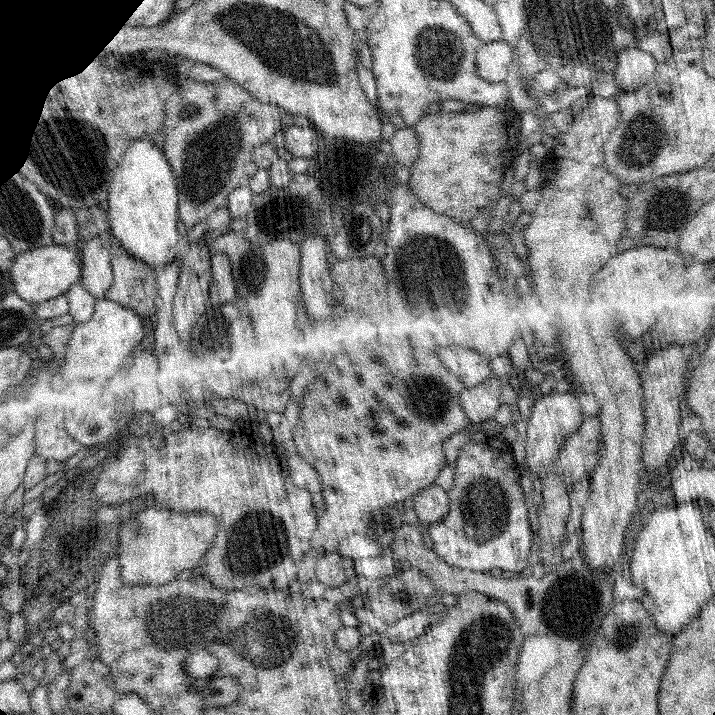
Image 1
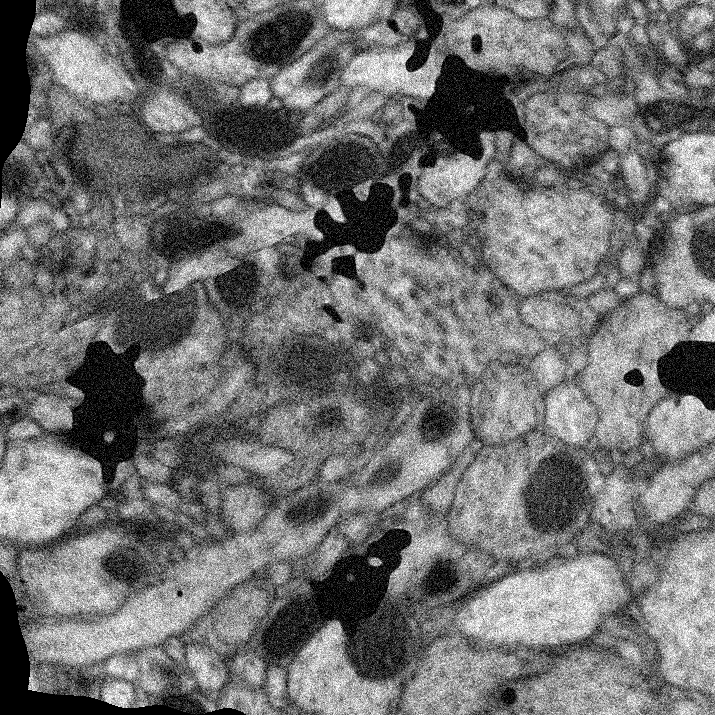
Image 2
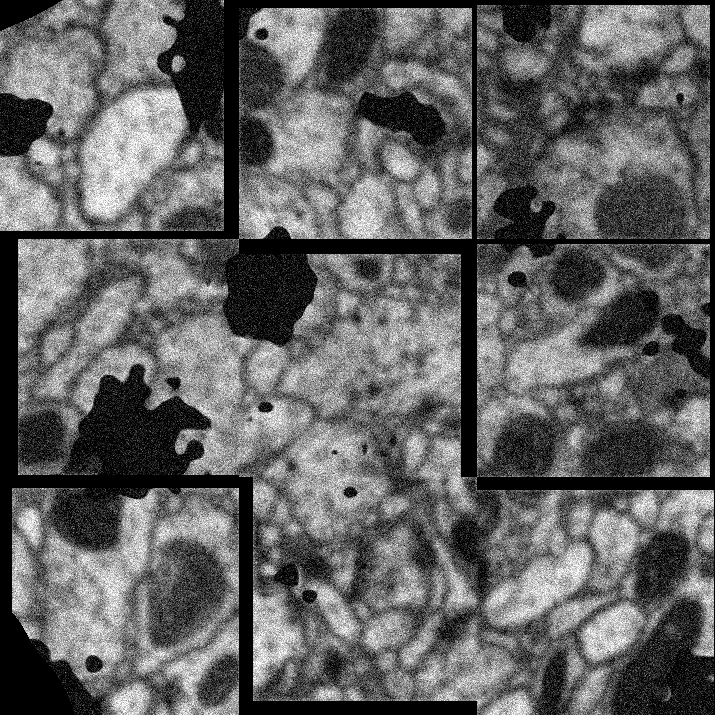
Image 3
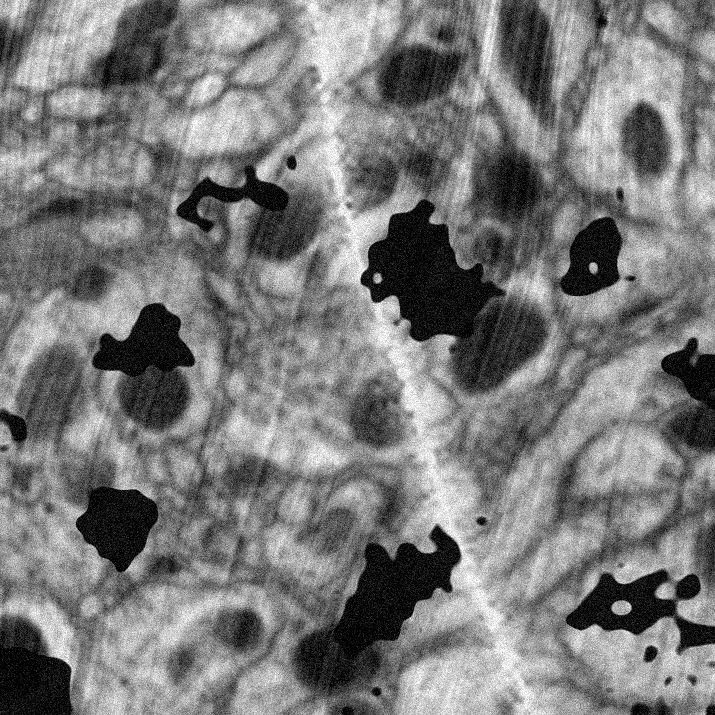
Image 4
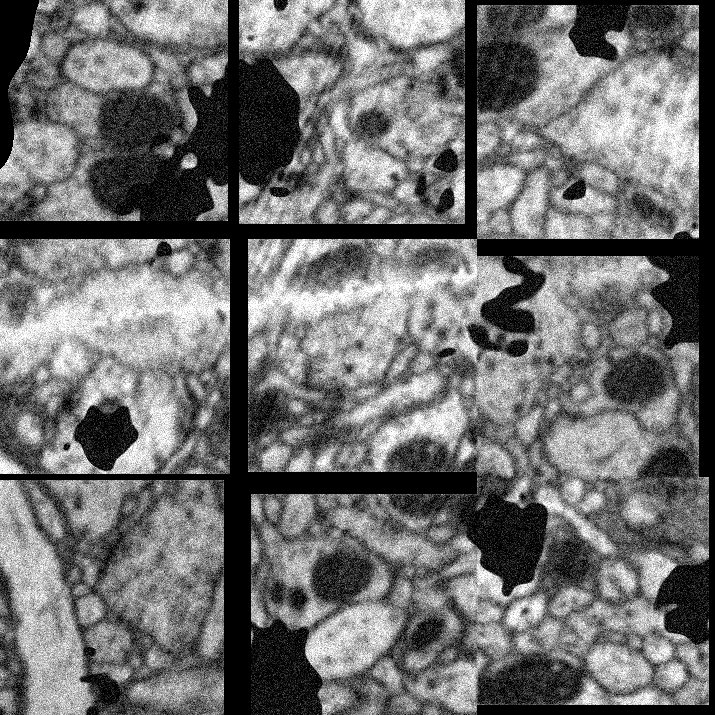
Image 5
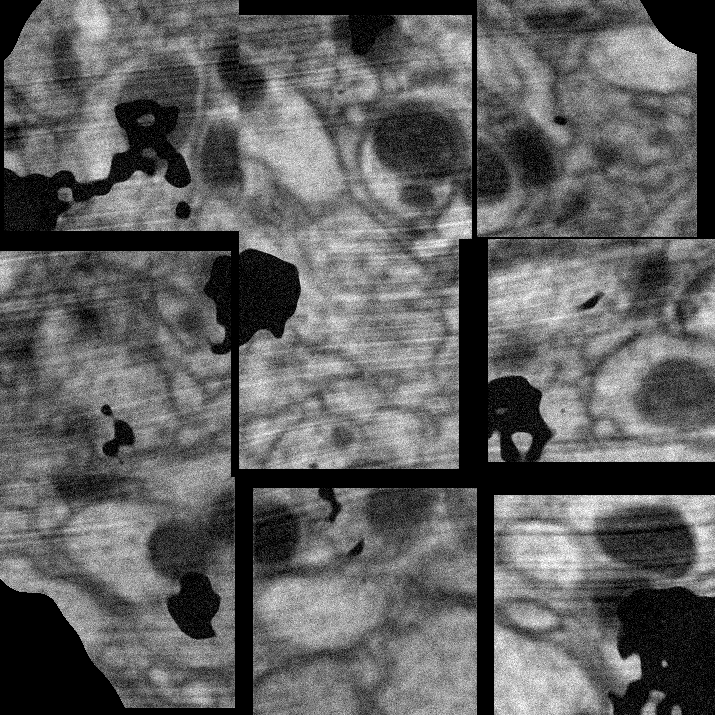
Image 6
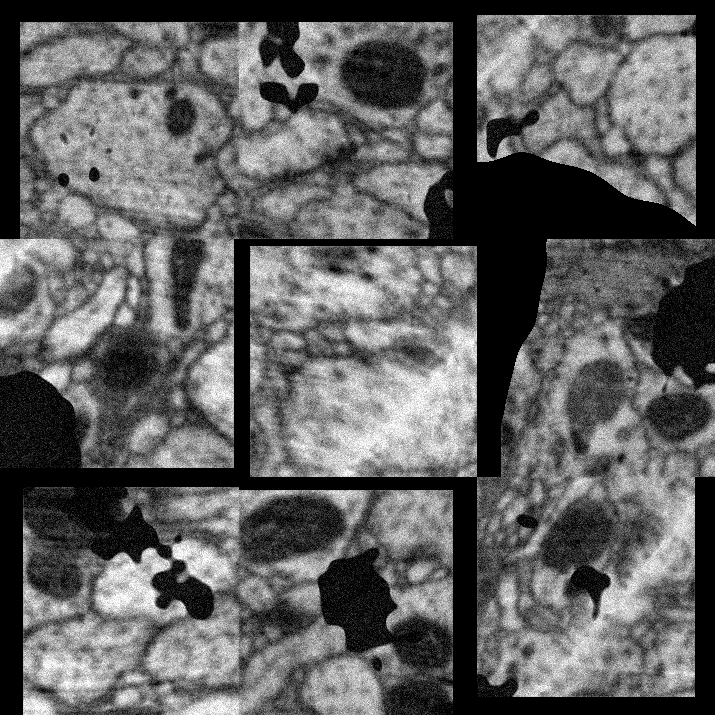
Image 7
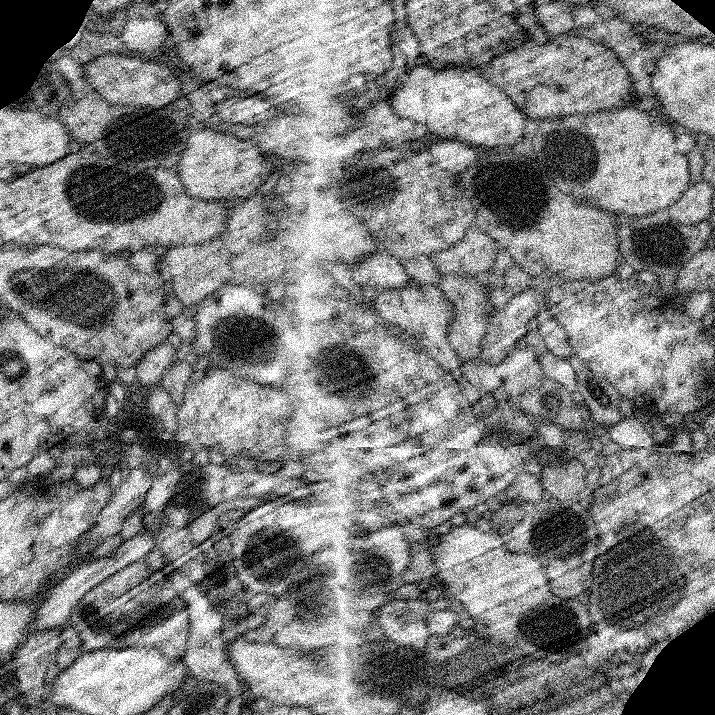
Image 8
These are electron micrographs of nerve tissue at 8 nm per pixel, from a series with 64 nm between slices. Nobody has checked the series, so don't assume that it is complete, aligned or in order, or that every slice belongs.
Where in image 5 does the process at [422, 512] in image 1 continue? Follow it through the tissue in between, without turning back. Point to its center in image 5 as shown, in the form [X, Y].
[526, 212]

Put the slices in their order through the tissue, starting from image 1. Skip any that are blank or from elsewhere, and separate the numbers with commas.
1, 4, 7, 5, 8, 6, 3, 2

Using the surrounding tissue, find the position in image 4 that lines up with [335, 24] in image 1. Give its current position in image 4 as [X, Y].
[572, 53]

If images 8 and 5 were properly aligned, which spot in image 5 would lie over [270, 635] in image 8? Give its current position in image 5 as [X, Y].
[454, 565]

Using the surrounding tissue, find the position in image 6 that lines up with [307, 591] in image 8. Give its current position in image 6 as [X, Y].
[448, 146]

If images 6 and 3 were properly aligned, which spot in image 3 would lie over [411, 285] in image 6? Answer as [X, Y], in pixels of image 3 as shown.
[386, 403]

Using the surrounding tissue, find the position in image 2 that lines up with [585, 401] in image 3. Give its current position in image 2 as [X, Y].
[258, 182]

